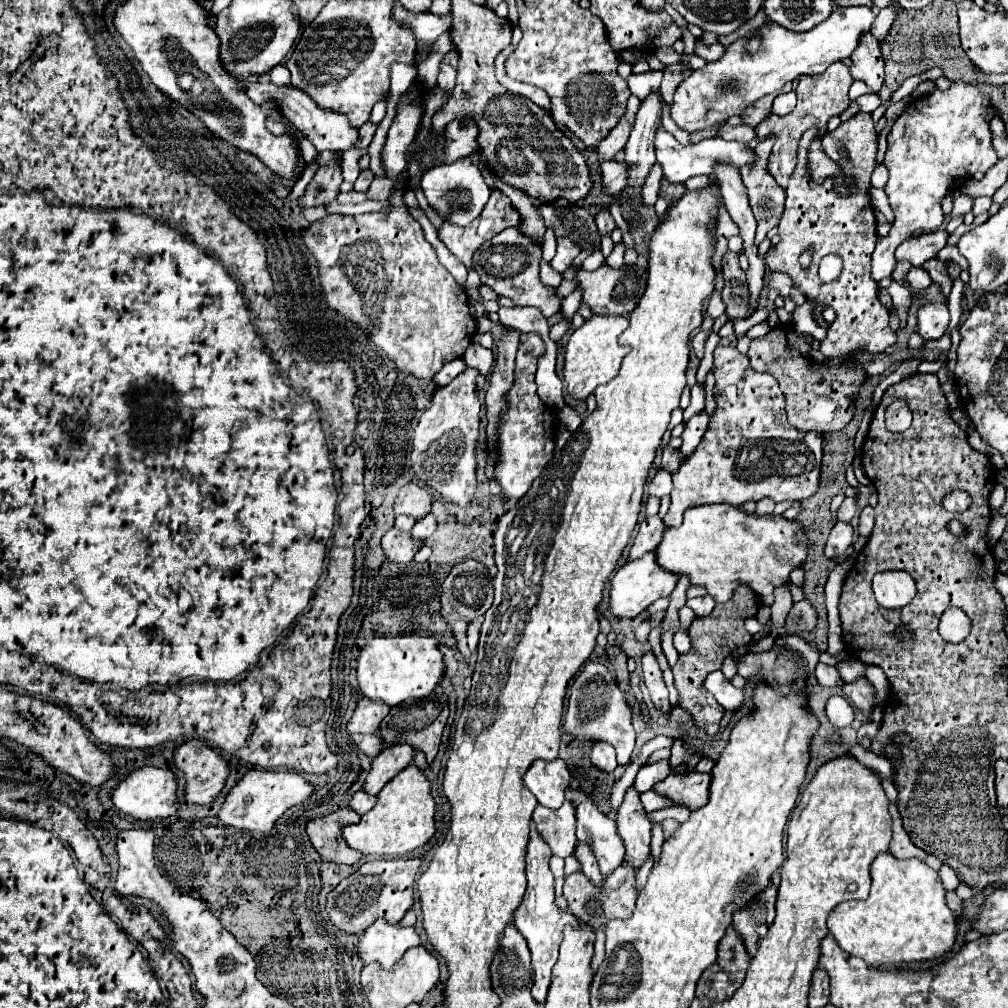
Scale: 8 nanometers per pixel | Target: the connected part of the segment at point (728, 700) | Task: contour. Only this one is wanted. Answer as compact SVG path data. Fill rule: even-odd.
M721 670L713 672L707 676L705 680L705 688L709 688L709 692L717 698L717 702L721 706L725 706L725 710L739 710L745 704L745 694L743 690L735 688Z

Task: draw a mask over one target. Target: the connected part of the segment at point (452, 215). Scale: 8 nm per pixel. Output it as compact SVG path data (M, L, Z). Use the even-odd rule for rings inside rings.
M461 158L449 166L435 166L435 168L427 170L421 176L421 188L423 188L431 208L437 210L443 216L443 220L449 220L459 226L469 226L481 214L481 210L491 194L491 188L485 184L481 170L467 158Z

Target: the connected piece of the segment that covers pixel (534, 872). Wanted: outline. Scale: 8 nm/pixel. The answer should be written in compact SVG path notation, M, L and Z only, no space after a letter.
M531 822L531 840L527 846L527 890L525 890L523 902L519 904L519 908L513 916L513 924L527 938L529 948L531 948L531 966L535 972L535 984L531 988L531 994L539 1004L543 1004L549 984L551 984L551 970L559 956L563 928L565 928L565 924L577 926L577 922L579 922L571 912L565 912L555 906L553 874L549 870L549 858L551 858L549 844L545 844L545 840L541 840L541 834L537 832L537 828L533 828L533 822Z

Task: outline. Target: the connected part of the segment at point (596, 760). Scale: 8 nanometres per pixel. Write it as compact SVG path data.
M597 742L591 750L591 762L603 772L613 772L617 768L615 748L609 742Z

